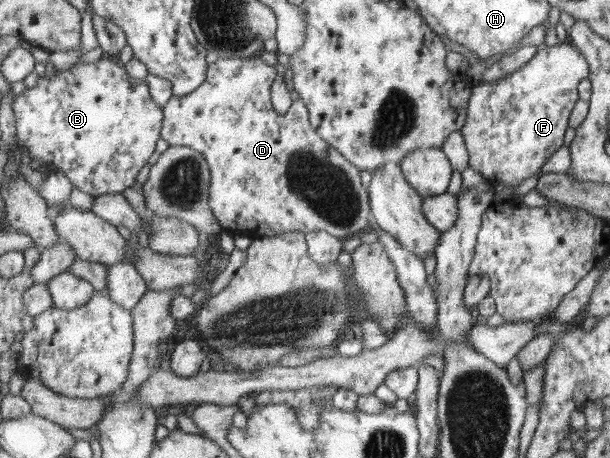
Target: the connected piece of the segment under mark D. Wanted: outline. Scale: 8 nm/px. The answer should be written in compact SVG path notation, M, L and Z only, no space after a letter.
M251 56L249 58L221 58L210 64L207 79L198 90L193 91L183 98L173 96L164 110L164 124L162 127L162 139L170 146L190 147L201 152L205 160L209 163L212 181L210 189L210 205L214 211L215 218L221 223L225 230L247 231L250 235L257 234L258 237L275 237L289 232L303 232L307 235L312 232L325 231L334 237L342 240L360 235L372 227L372 208L370 207L370 193L368 189L361 185L361 169L356 167L351 160L343 156L342 153L333 147L327 140L319 135L319 132L311 123L311 110L307 103L300 97L294 102L293 107L285 114L274 108L272 101L272 88L278 77L277 69L267 63L263 58Z

